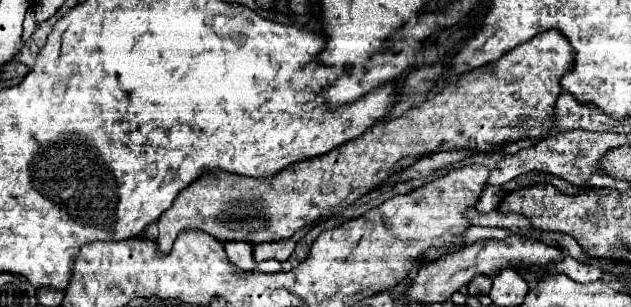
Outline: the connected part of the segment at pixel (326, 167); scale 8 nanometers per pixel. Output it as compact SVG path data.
M550 29L518 45L516 49L504 53L498 61L492 61L488 65L462 73L454 83L448 83L438 95L432 95L422 105L410 109L408 113L412 115L404 115L392 121L380 121L374 127L366 129L364 135L346 141L344 145L332 149L330 153L312 157L310 161L294 163L270 179L240 177L232 173L202 175L176 197L174 205L168 211L160 215L158 247L160 251L168 253L178 233L184 229L206 231L218 241L264 243L264 241L290 239L296 231L316 223L318 219L344 211L356 199L370 193L374 187L382 185L398 171L414 165L424 155L432 155L436 151L454 151L454 149L496 153L520 139L542 139L554 127L556 99L562 93L560 79L564 77L564 73L568 73L568 69L572 69L574 57L576 55L572 53L572 43L558 29L556 31Z

